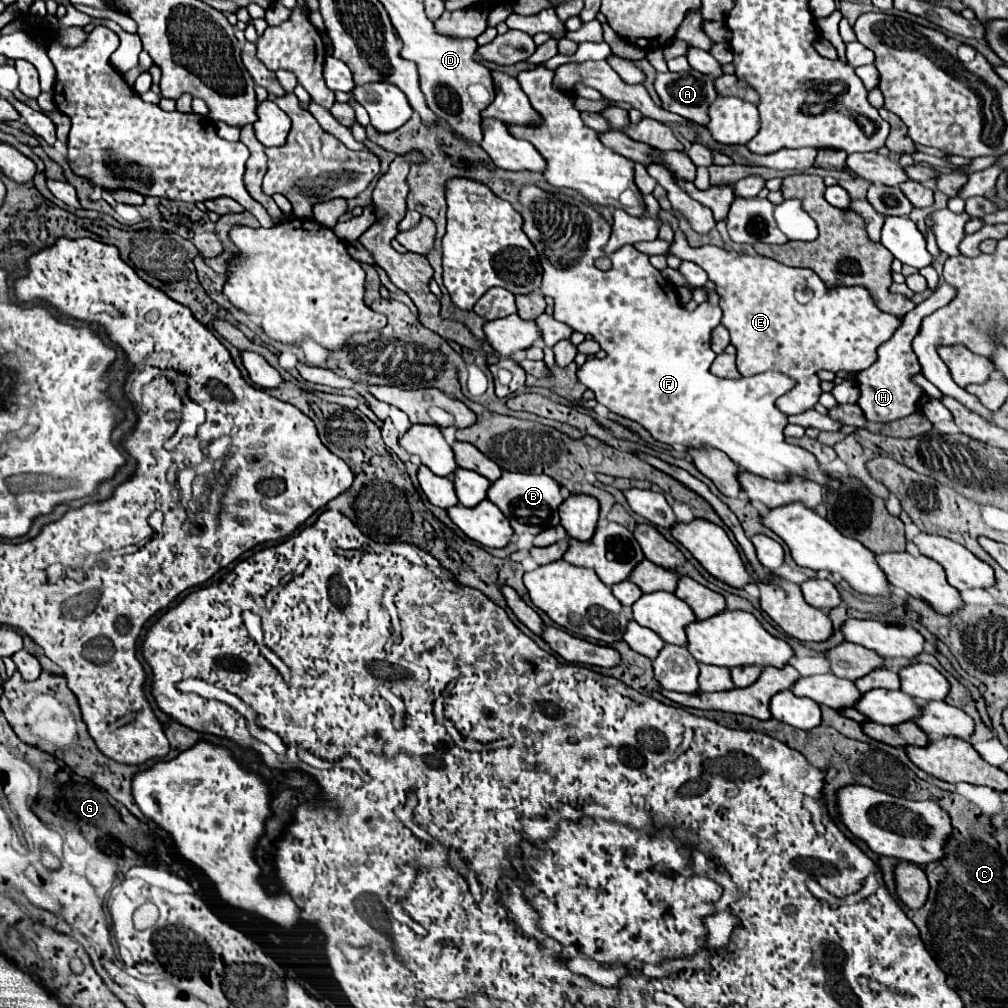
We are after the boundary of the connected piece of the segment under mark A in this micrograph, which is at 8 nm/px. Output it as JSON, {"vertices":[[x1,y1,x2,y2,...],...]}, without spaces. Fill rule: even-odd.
{"vertices":[[698,71,684,73,656,73,654,89,662,101,664,111,676,113,698,125,708,123,708,105,716,99,714,79]]}

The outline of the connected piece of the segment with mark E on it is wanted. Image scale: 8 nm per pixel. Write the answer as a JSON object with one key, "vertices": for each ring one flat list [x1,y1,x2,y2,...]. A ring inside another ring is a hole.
{"vertices":[[660,211,658,217,670,221,676,233,672,253,700,265,716,285,714,291,720,297,722,325,728,329,730,343,736,347,738,373,750,377,766,369,776,369,796,379,796,387,776,401,776,407,786,415,798,415,818,403,818,373,822,369,858,373,876,363,876,349,898,327,898,317,880,311,864,287,828,289,808,269,786,267,774,259,750,257,712,245,692,249,678,231,678,221,672,213]]}

